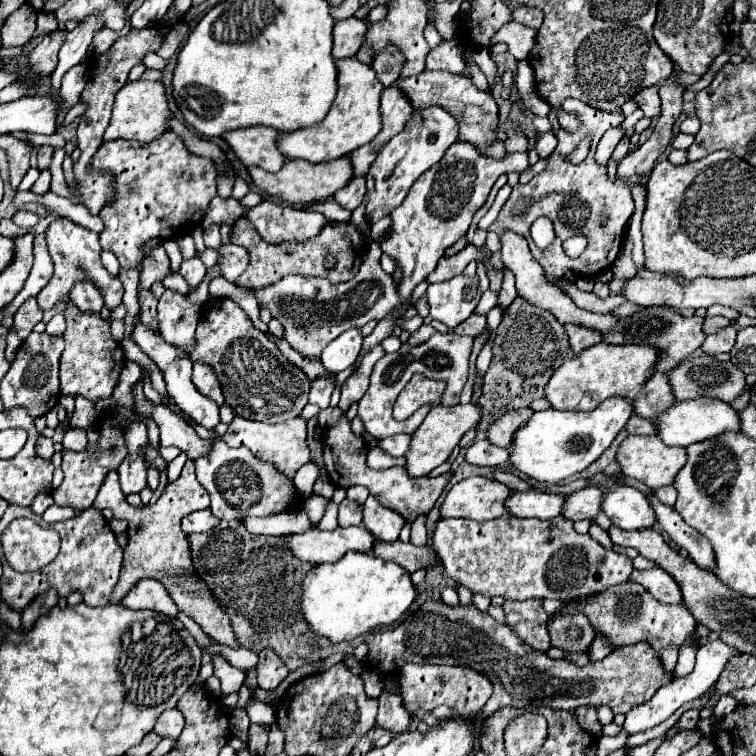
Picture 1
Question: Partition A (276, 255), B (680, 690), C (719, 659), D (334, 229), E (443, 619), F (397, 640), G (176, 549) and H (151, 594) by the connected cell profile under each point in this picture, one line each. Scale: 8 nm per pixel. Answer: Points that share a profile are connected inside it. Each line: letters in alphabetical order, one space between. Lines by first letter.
A D
B C
E F
G
H

